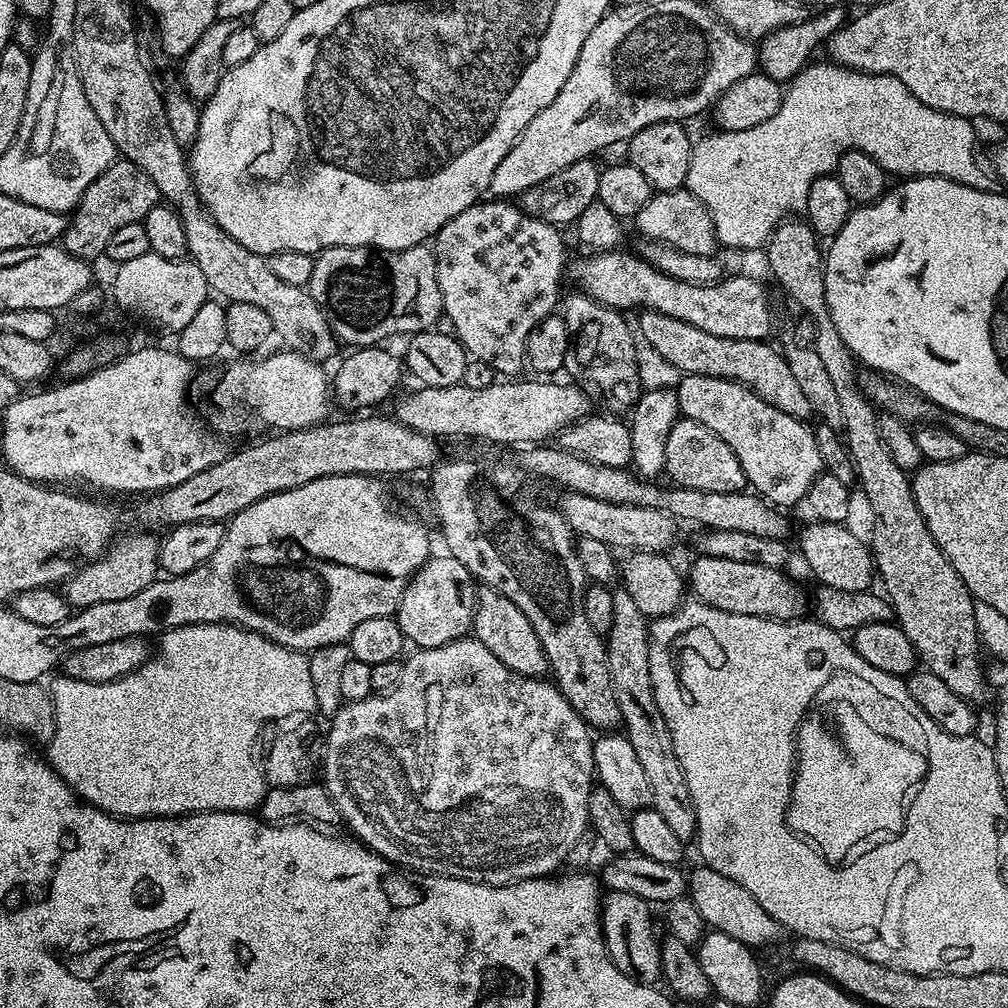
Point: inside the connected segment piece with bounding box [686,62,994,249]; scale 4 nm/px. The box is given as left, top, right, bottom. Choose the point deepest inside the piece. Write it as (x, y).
(753, 180)

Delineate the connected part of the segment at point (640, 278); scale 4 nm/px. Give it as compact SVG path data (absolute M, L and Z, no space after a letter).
M623 250L593 251L569 263L567 275L575 286L590 299L608 308L647 310L678 318L678 322L690 322L706 334L718 334L718 338L767 341L772 332L772 304L768 292L752 276L728 276L715 284L694 286L694 282L678 282L657 268L651 268L639 255L630 256Z

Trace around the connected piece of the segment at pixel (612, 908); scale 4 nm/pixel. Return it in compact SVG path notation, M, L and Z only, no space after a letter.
M609 891L600 905L600 932L604 935L608 956L618 971L626 974L626 978L637 980L639 984L655 985L662 976L661 937L656 936L656 924L652 921L651 910L647 901L634 894Z

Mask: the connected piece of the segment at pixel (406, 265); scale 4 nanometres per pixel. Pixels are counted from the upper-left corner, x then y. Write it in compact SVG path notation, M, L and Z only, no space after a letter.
M419 244L413 248L407 248L401 252L394 250L382 250L381 248L355 248L354 246L334 246L333 248L325 248L314 259L314 274L310 274L310 282L308 283L308 293L314 298L317 306L324 311L324 317L328 319L328 325L337 341L341 345L349 344L349 349L371 348L373 346L383 345L384 340L388 340L391 336L404 336L415 334L418 332L427 332L435 329L439 320L444 316L444 307L442 306L442 290L438 290L438 266L436 265L436 253L431 247Z

